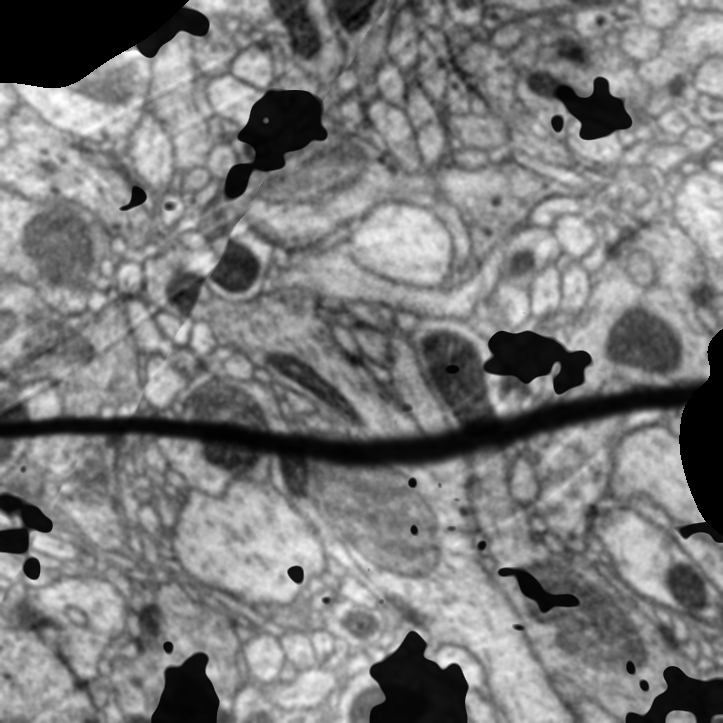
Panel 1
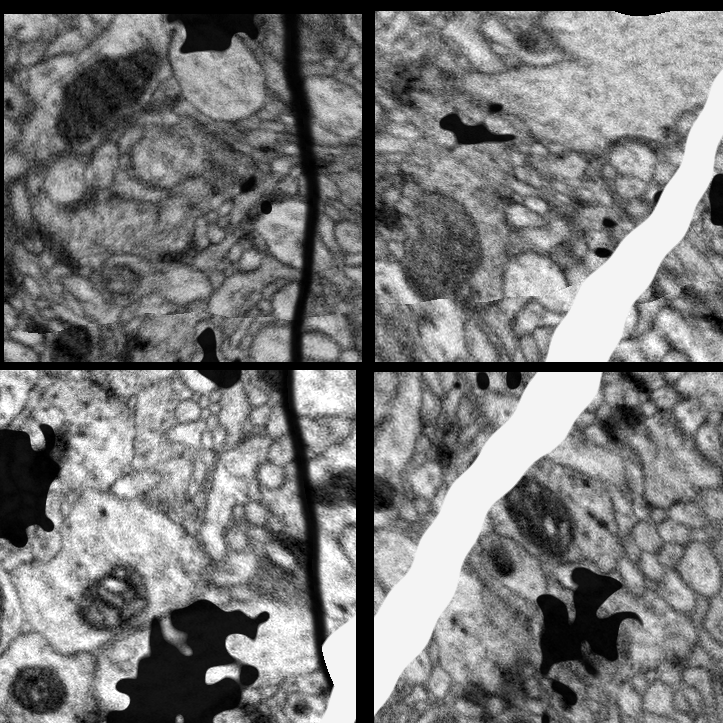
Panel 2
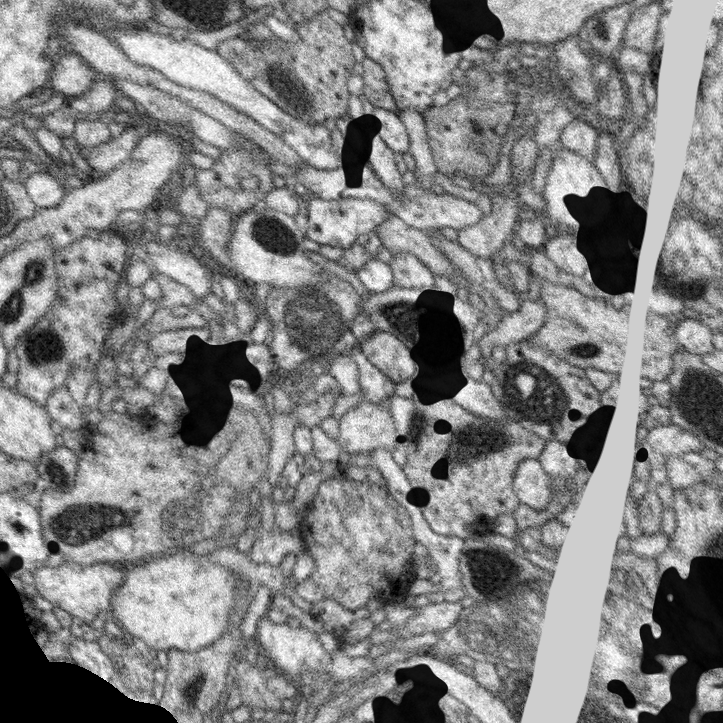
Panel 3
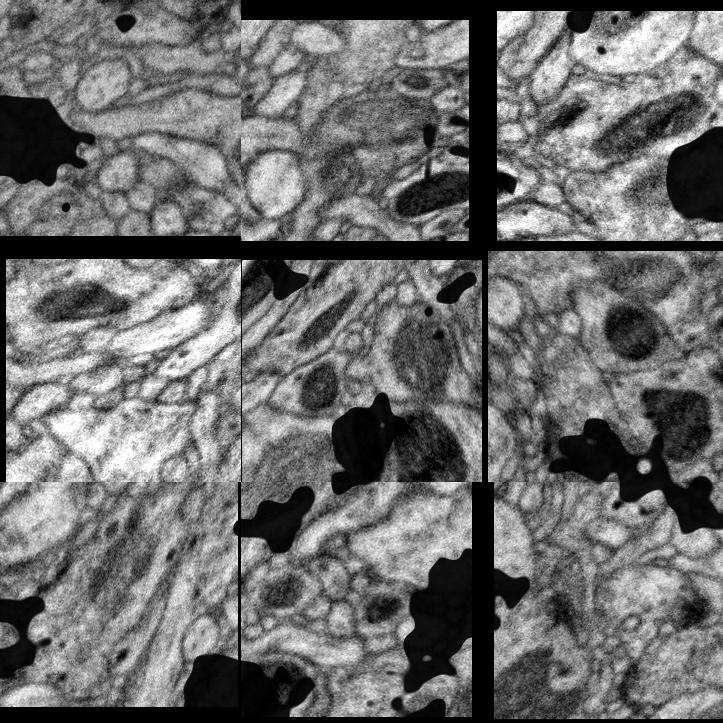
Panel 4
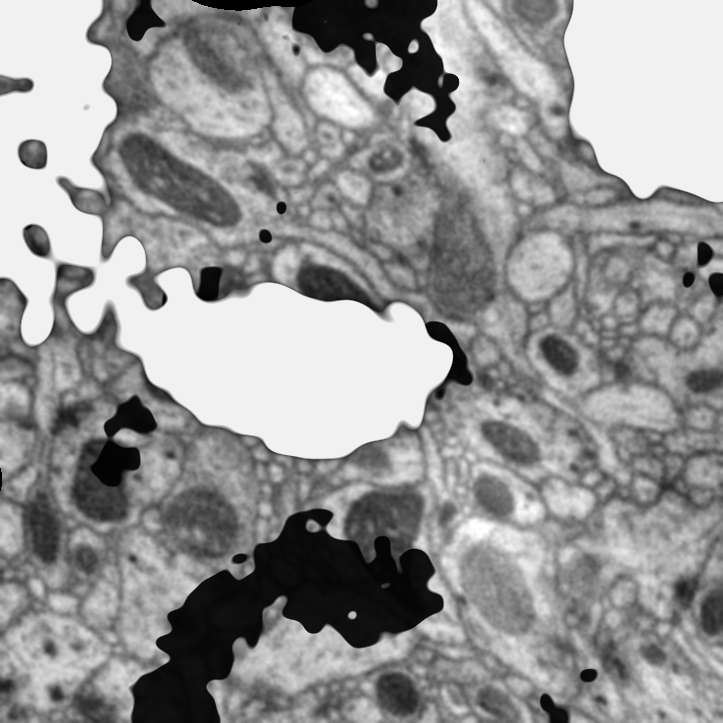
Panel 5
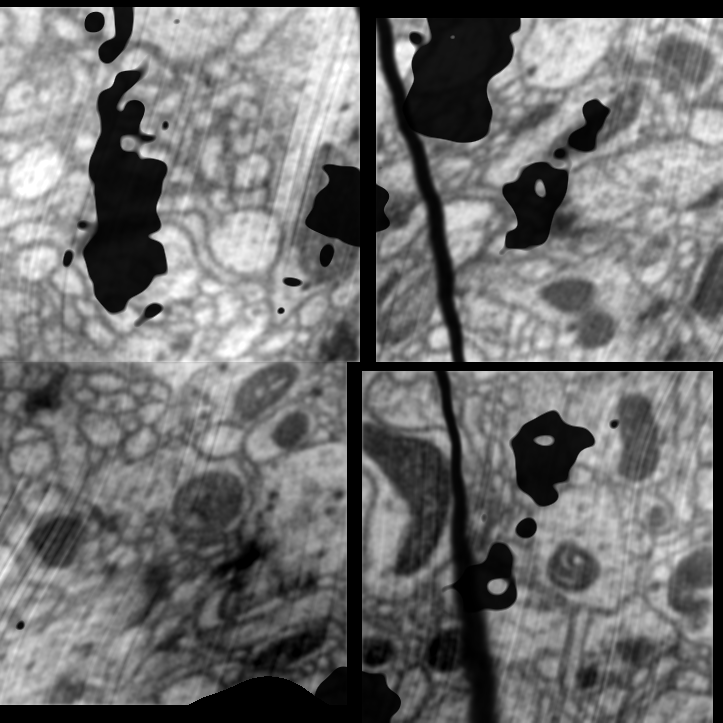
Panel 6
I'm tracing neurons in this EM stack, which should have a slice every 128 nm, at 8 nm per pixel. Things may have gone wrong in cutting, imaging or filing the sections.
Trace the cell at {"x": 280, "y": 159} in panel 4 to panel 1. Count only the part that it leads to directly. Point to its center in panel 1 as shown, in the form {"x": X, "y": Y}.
{"x": 399, "y": 243}

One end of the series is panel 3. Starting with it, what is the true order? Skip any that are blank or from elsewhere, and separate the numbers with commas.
3, 2, 6, 5, 4, 1

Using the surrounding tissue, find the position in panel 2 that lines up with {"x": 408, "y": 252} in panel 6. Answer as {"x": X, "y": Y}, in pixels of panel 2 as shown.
{"x": 352, "y": 261}

